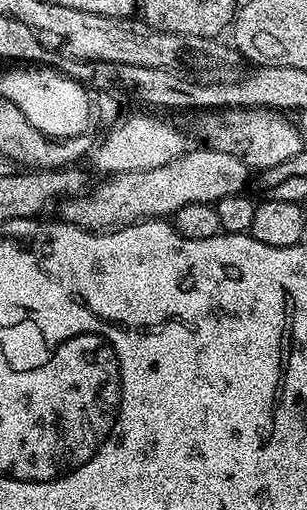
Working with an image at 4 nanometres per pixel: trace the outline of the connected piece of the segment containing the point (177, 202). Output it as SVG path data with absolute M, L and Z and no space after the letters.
M205 145L199 147L199 151L188 149L180 157L168 161L168 165L160 165L156 169L125 171L103 178L106 180L99 187L97 184L89 193L61 204L61 218L86 231L109 231L144 219L173 216L184 205L213 205L224 197L241 195L247 190L246 182L252 179L251 168L230 153L220 153L215 147Z

